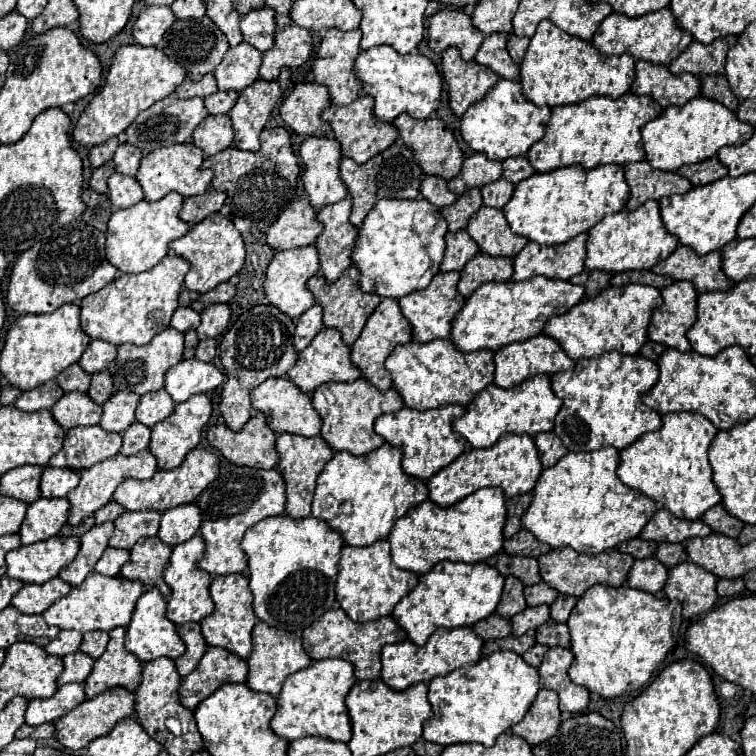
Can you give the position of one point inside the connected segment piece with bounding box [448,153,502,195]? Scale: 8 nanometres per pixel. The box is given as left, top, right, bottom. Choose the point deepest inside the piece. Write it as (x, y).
(477, 170)

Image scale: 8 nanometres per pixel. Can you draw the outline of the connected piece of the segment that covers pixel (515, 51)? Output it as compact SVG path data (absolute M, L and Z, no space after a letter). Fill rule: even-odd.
M514 33L508 37L506 49L508 49L512 61L516 61L518 65L522 63L522 57L524 57L524 53L526 53L526 49L528 49L528 43L530 43L528 37L516 37Z

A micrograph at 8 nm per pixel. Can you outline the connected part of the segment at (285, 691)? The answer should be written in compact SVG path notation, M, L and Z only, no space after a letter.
M322 659L314 661L310 667L286 677L280 697L276 697L276 715L270 721L270 729L288 741L300 737L324 737L332 741L348 743L352 737L348 709L344 707L344 697L356 683L354 667L346 659Z

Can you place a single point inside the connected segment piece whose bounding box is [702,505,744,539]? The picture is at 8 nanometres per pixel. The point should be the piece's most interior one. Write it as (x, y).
(720, 522)

